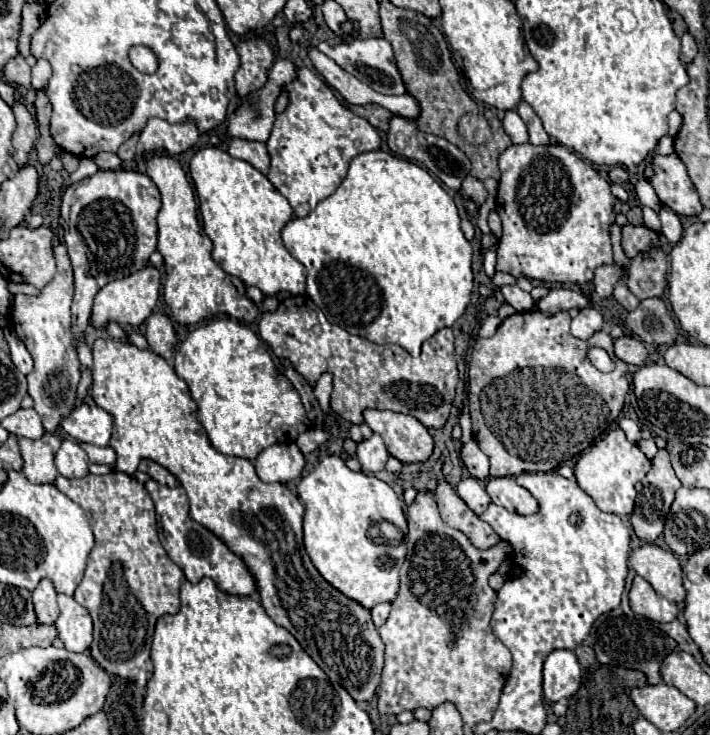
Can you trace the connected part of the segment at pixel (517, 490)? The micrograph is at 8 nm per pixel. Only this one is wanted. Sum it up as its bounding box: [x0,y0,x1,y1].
[487,476,537,516]

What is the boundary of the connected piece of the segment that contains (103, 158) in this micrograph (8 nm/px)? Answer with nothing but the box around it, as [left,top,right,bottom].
[93,152,121,170]

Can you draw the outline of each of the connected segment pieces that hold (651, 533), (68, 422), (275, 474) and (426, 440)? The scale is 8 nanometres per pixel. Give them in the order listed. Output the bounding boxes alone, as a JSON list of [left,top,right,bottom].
[[631,450,681,542],[61,402,113,446],[255,444,305,484],[365,410,433,464]]

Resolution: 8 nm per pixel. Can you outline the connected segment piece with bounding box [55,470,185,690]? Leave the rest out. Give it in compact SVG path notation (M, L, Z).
M111 470L105 476L87 474L77 480L57 476L55 486L87 512L87 518L95 534L95 548L89 554L85 576L73 594L75 600L81 606L85 606L93 618L93 644L89 648L91 658L99 666L103 666L103 670L107 670L109 674L131 682L133 688L137 690L143 690L153 670L149 652L151 652L151 638L153 638L155 622L163 614L179 612L179 602L181 602L179 586L185 580L181 568L175 562L171 562L171 558L167 556L165 548L159 542L153 498L147 494L145 486L137 482L137 478L123 474L119 470Z

